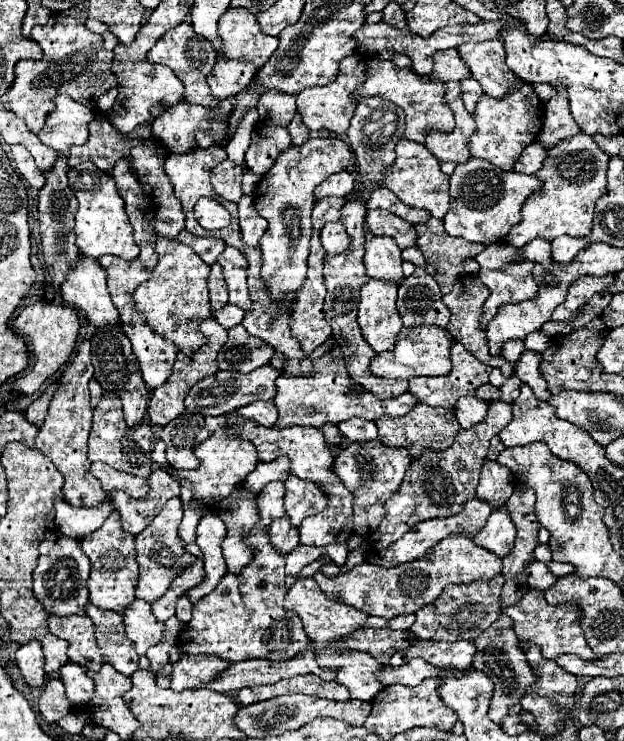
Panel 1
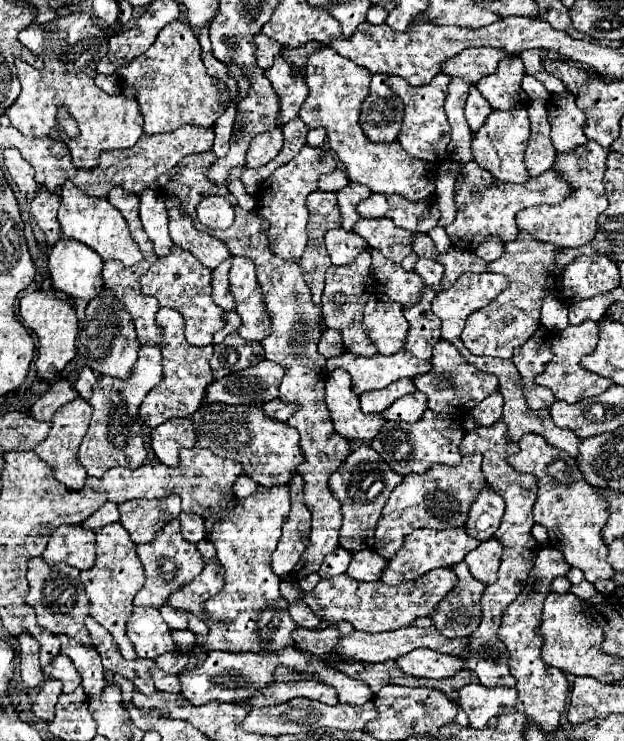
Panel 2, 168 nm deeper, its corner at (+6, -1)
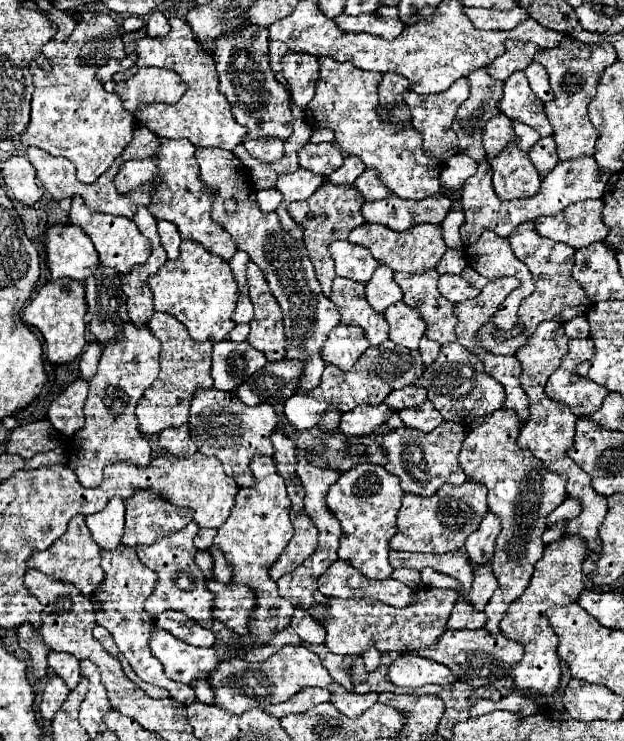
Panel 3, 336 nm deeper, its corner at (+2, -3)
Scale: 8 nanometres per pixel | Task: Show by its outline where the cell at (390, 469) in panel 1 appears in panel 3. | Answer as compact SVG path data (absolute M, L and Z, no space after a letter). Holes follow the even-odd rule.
M359 464L353 470L339 476L339 480L329 488L327 508L335 514L341 524L341 546L339 560L345 560L357 568L367 578L385 580L391 576L393 568L389 566L389 538L397 532L397 510L401 508L403 490L399 478L389 474L385 468L375 464Z

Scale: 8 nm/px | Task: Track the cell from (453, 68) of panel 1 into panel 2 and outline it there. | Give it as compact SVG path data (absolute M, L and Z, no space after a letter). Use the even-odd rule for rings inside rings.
M467 48L465 52L445 60L445 64L441 66L441 72L445 72L451 78L459 76L477 84L477 80L495 72L499 60L505 56L507 54L497 48Z

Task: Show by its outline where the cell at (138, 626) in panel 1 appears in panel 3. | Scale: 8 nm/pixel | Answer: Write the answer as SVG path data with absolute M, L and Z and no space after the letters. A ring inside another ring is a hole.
M157 626L153 628L153 638L149 642L149 648L163 664L167 678L183 682L187 686L193 686L195 680L209 682L209 674L217 670L217 662L221 662L215 648L189 646L173 638L169 632L159 630Z

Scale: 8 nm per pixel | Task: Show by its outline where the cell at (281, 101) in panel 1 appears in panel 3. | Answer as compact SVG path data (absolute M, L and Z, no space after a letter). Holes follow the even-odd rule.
M289 50L283 56L281 64L283 64L283 74L287 76L287 82L289 82L289 88L291 88L293 102L299 108L305 108L315 94L319 60L309 56L309 54Z

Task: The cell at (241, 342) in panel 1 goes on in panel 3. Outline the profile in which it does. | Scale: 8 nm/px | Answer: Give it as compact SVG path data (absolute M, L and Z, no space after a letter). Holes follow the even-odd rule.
M215 342L213 370L217 390L235 390L245 378L265 366L265 356L249 346L249 342Z

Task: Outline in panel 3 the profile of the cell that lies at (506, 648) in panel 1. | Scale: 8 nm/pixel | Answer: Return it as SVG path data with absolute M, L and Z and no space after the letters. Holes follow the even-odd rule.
M501 408L493 414L487 414L479 426L467 432L463 448L459 452L459 464L463 472L469 480L487 486L489 510L501 520L501 532L495 540L495 556L491 560L491 568L499 586L485 608L485 630L493 634L499 632L499 622L509 604L517 600L517 596L529 586L533 564L543 556L545 544L541 540L541 534L547 528L547 516L567 498L565 476L545 470L539 458L533 458L529 450L523 450L515 444L519 428L521 420L517 418L517 412Z

